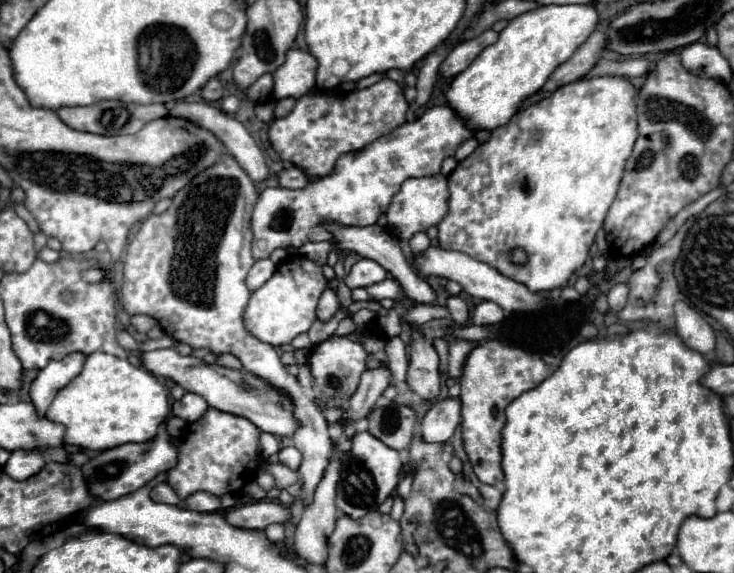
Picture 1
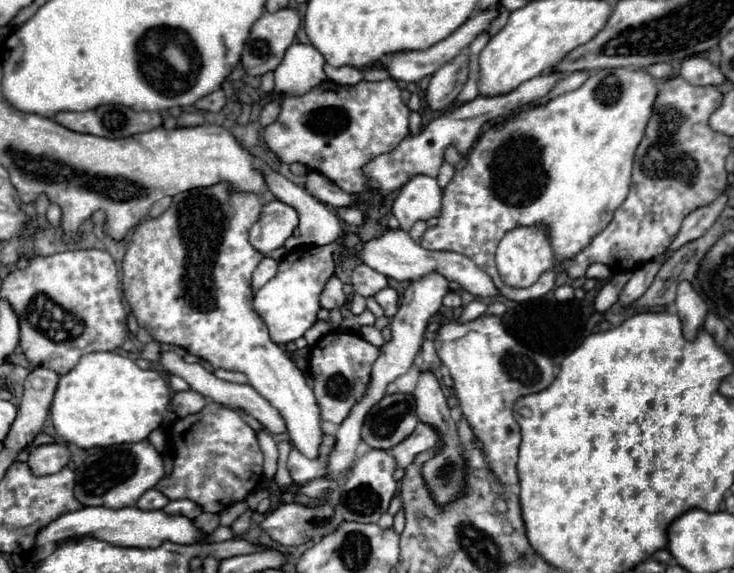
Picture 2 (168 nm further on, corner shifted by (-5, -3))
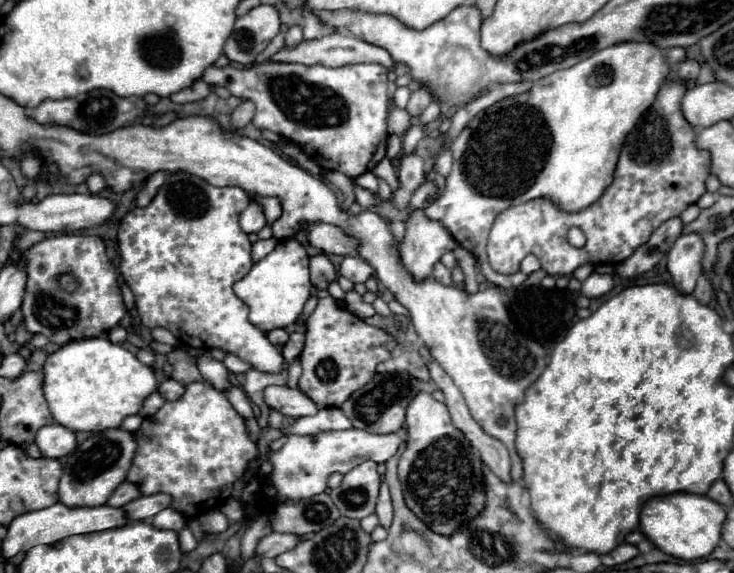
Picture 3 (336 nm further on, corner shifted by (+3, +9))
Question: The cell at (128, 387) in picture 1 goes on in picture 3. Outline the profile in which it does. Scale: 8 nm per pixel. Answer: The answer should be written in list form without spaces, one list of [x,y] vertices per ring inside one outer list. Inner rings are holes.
[[[85,338],[63,344],[47,358],[43,376],[43,392],[53,420],[73,432],[119,428],[127,416],[139,414],[147,396],[157,390],[151,366],[141,364],[129,350],[107,338]]]

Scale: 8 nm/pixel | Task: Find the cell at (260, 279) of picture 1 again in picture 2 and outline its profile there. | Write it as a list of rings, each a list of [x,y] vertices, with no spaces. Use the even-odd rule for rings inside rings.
[[[265,256],[253,272],[253,290],[259,290],[265,282],[269,282],[275,276],[275,272],[277,272],[277,262],[273,258]]]

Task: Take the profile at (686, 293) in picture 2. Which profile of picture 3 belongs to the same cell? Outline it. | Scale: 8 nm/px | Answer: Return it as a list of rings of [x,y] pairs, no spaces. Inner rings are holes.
[[[697,234],[679,236],[667,256],[667,270],[673,278],[673,286],[679,294],[687,296],[693,292],[695,282],[701,274],[703,242]]]

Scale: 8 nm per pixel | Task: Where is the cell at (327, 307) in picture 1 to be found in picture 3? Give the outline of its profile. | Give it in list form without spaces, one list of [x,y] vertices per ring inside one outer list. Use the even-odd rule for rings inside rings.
[[[323,254],[311,258],[309,270],[311,270],[311,284],[313,284],[317,290],[327,290],[327,286],[337,278],[337,272],[335,272],[333,264],[331,264],[329,258],[323,256]]]

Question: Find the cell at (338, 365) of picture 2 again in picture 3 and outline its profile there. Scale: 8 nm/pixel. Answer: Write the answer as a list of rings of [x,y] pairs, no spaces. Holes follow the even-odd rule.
[[[331,296],[321,298],[315,312],[307,318],[305,348],[301,352],[303,374],[299,388],[319,408],[341,406],[353,392],[363,388],[377,374],[375,368],[389,358],[389,346],[393,338],[383,330],[365,324],[361,318],[339,306]]]

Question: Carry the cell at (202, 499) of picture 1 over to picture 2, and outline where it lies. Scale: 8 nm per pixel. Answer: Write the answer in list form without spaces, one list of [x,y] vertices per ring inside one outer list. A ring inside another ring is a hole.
[[[175,500],[175,502],[169,502],[165,508],[163,508],[165,514],[173,514],[173,516],[187,516],[191,520],[195,520],[203,510],[191,502],[191,500]]]

